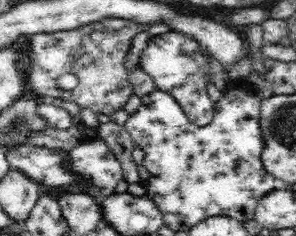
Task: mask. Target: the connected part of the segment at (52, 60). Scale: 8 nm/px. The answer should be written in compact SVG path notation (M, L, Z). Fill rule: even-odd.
M101 19L97 23L91 23L91 25L83 25L79 29L73 29L73 31L57 31L57 33L37 33L37 35L31 35L33 41L31 41L31 49L33 49L33 73L29 75L29 89L39 95L39 97L61 97L61 99L67 99L67 101L73 101L77 103L79 107L89 107L95 115L111 115L115 111L121 111L125 109L125 103L131 99L133 93L133 87L129 83L129 75L125 73L125 67L123 67L123 61L125 61L125 53L131 49L131 39L143 29L143 25L135 23L135 21L129 21L129 19ZM65 73L73 73L79 83L75 89L71 91L65 91L65 89L59 89L57 87L57 79Z

